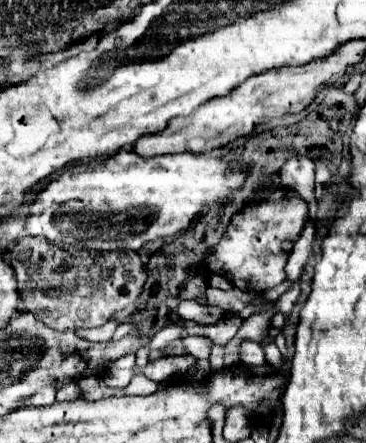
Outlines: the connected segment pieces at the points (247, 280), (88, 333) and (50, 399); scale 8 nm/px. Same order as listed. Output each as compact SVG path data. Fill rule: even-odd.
M283 187L275 189L269 193L267 201L247 205L231 219L219 243L211 247L207 267L213 273L223 275L229 283L233 283L243 291L247 289L267 291L271 287L277 287L285 281L283 267L287 263L287 253L281 249L281 243L285 239L297 241L305 227L305 219L307 219L307 203L291 189Z
M109 321L109 323L105 323L103 327L79 329L77 335L79 335L79 337L85 337L85 339L89 339L89 341L109 341L109 339L113 337L113 333L115 333L117 327L119 327L117 321Z
M43 387L43 389L37 391L37 395L33 395L33 397L29 399L29 403L31 403L31 405L51 405L51 403L57 403L55 393L57 393L55 387Z

